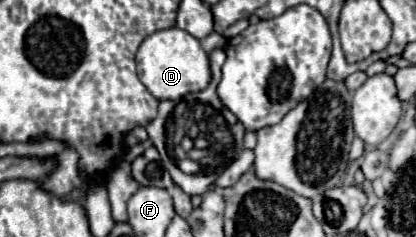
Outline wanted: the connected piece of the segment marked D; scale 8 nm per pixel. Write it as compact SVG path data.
M171 27L171 29L155 31L141 43L135 59L137 59L137 73L141 83L159 101L165 99L175 101L177 97L183 97L187 93L197 93L205 89L205 85L209 85L209 77L211 77L209 57L203 51L199 39L185 33L183 29Z

